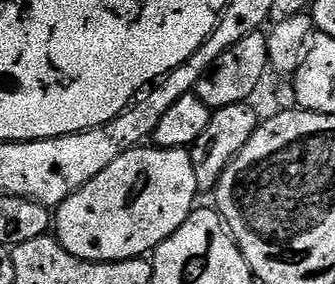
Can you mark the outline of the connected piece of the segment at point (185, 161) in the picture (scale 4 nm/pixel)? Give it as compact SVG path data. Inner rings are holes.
M142 144L127 151L123 156L119 156L111 164L107 164L107 168L103 172L99 172L99 176L95 176L87 184L83 184L83 188L79 188L71 196L67 196L67 200L63 200L60 206L56 207L57 220L55 216L55 230L57 226L57 231L55 231L55 237L64 250L71 252L71 256L75 256L79 260L87 260L88 262L122 262L132 258L145 258L152 255L157 246L163 244L163 240L170 238L185 223L187 216L193 213L198 205L197 194L199 195L199 187L195 176L195 168L193 167L193 156L188 149L162 150L152 144Z

